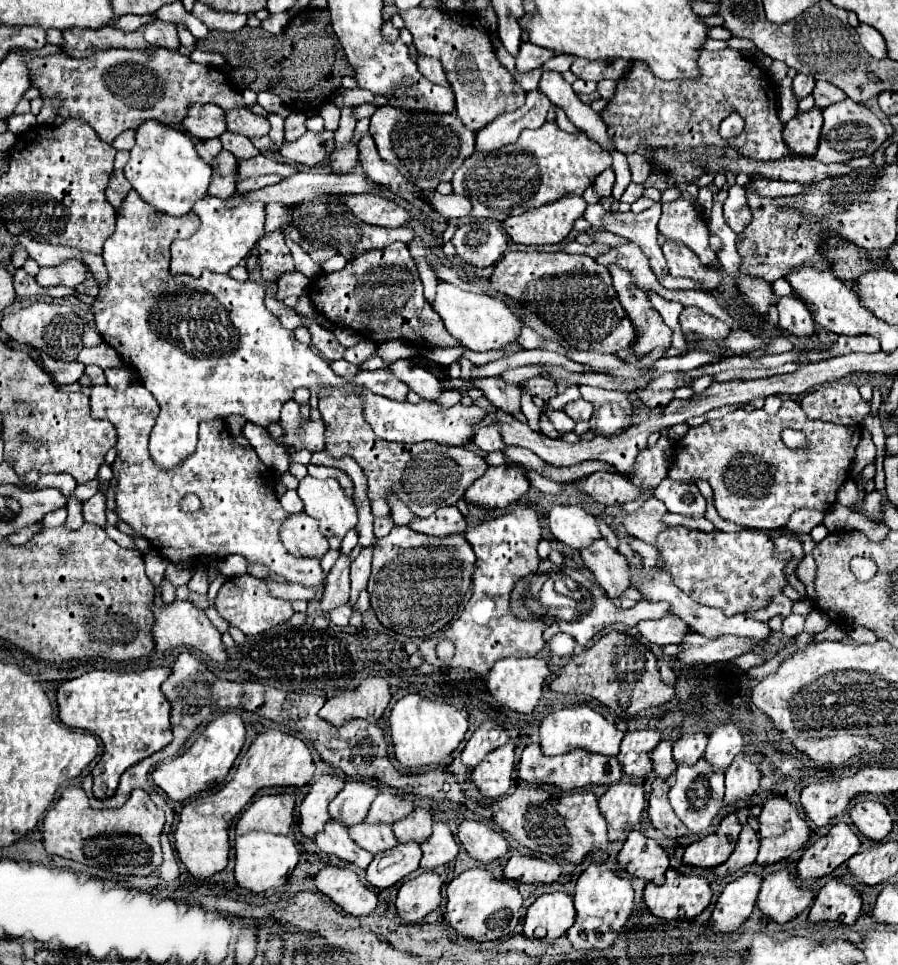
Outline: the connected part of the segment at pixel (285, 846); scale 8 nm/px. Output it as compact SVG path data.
M253 830L235 838L235 880L239 886L251 892L265 892L271 888L279 888L287 882L293 868L297 866L301 852L289 836Z

